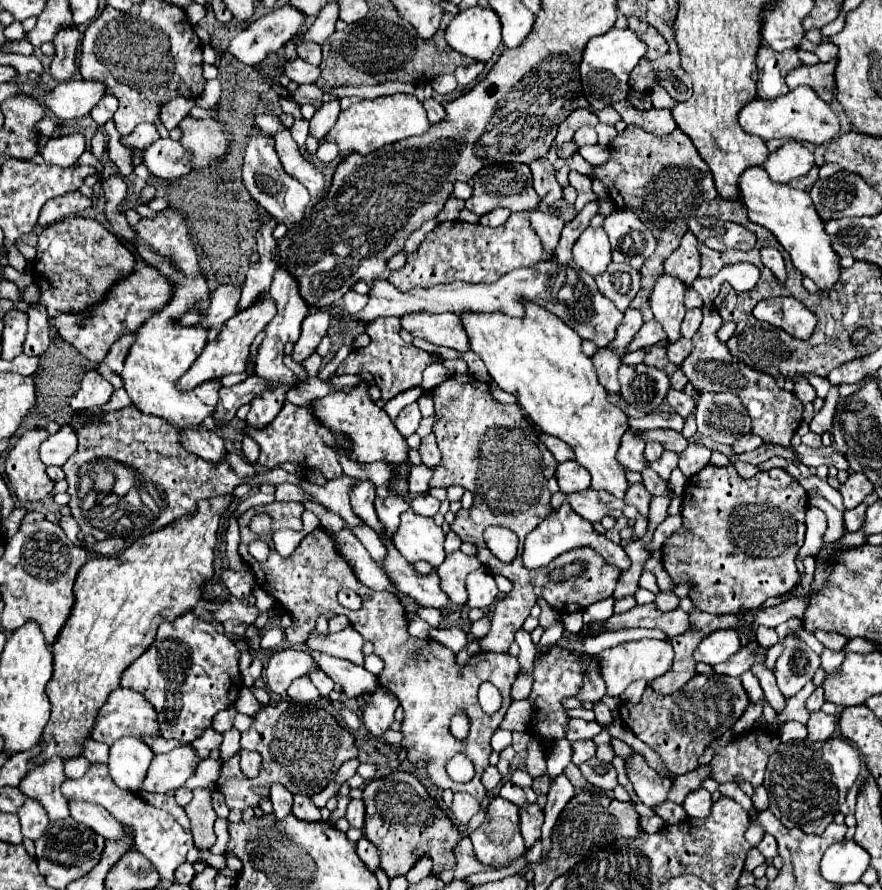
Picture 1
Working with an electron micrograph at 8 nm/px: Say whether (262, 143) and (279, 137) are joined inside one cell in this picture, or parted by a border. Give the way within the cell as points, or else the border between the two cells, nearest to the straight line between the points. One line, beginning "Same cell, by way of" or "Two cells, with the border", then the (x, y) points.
Two cells, with the border (271, 135), (271, 138), (274, 140), (275, 150), (285, 172), (305, 186), (309, 191), (311, 203)

